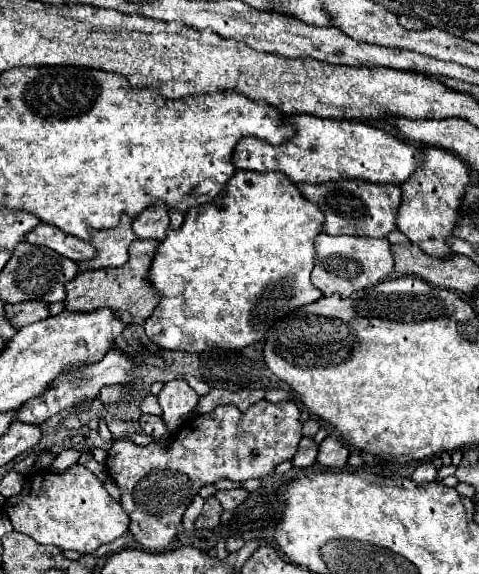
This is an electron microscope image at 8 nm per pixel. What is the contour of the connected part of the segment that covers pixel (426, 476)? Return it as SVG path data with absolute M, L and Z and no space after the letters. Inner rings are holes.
M435 456L428 459L426 462L419 464L411 478L419 485L423 484L424 482L432 482L436 480L437 472L441 466L442 461L440 457Z

